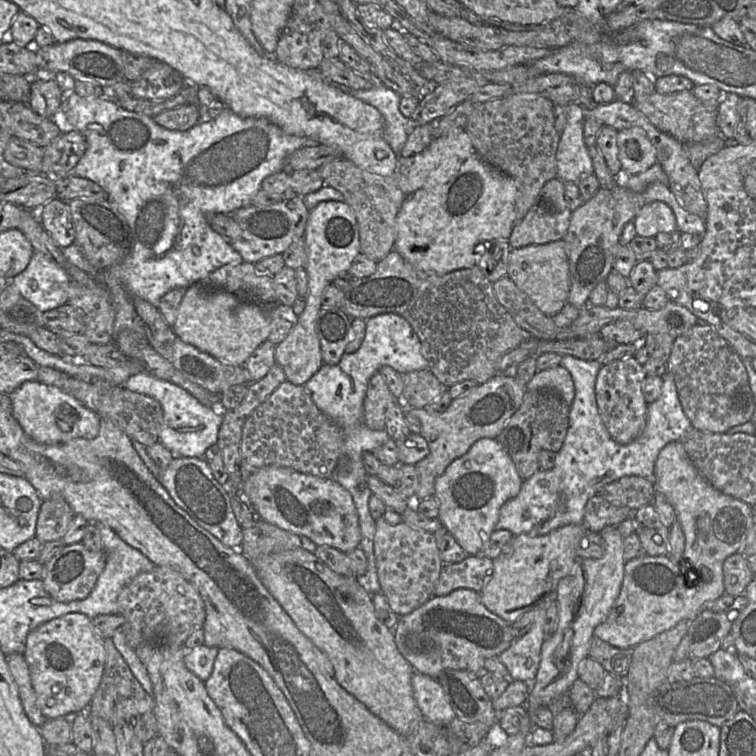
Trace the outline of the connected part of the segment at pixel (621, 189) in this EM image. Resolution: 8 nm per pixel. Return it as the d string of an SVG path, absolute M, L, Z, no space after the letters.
M618 183L612 189L600 188L588 201L571 212L570 222L562 241L568 260L569 291L567 302L578 309L588 303L591 291L598 283L606 281L612 271L614 247L624 226L635 218L638 211L653 201L662 201L669 205L676 218L677 232L686 232L701 238L705 233L705 221L685 210L680 205L667 184L653 183L642 192L634 192Z

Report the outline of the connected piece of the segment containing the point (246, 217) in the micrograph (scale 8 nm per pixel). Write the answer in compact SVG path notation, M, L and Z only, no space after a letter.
M292 189L283 193L284 200L267 206L248 205L231 213L233 221L240 230L240 236L235 241L228 241L237 251L243 261L256 263L266 257L282 254L290 244L304 234L309 211L306 209L303 198L296 196Z

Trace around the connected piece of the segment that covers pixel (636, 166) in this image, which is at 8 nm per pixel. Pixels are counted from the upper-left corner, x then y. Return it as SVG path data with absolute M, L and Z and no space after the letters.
M640 127L617 131L618 159L622 175L637 175L657 162L656 150Z

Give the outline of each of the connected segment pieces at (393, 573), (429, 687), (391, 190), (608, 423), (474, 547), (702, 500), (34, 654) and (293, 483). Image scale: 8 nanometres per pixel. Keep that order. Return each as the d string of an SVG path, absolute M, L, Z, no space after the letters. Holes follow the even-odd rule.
M379 518L375 522L374 555L380 592L396 614L408 614L433 596L443 565L433 533L403 522L391 525Z
M413 672L411 684L415 701L425 721L446 724L455 718L455 712L436 678Z
M338 158L317 169L323 186L339 191L344 202L352 209L359 230L359 252L375 262L393 250L395 218L408 190L407 178L397 170L390 176L369 173L346 158Z
M634 357L612 361L602 365L595 383L595 395L599 414L613 440L629 444L643 432L647 418L647 403L642 393L646 373Z
M480 438L435 479L433 496L439 503L437 519L468 555L477 555L495 530L500 507L519 493L522 481L496 439Z
M680 441L669 442L660 450L654 465L653 483L656 492L663 494L676 512L685 536L685 549L680 561L671 560L667 555L642 555L626 561L619 596L605 619L593 630L593 637L625 650L632 650L639 643L674 627L681 620L694 619L724 593L724 561L743 546L754 520L753 507L715 489L693 465ZM691 571L701 574L702 579L696 586L692 586Z
M69 613L32 630L24 651L37 706L47 719L86 711L102 680L106 663L104 639L82 613Z
M276 465L254 472L241 485L241 493L256 517L283 530L348 553L359 546L360 527L351 494L331 478L320 478Z

